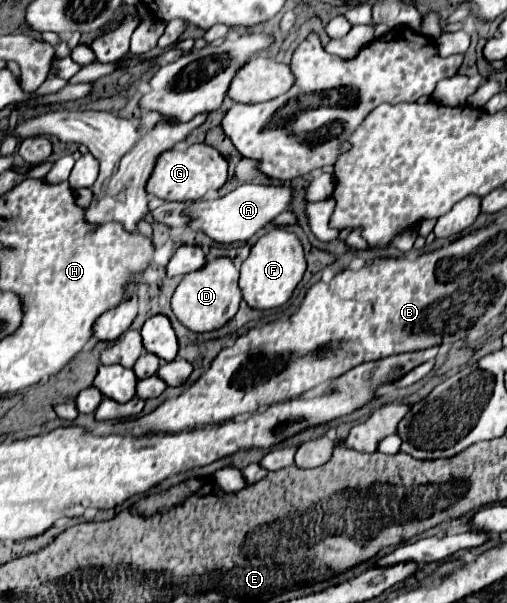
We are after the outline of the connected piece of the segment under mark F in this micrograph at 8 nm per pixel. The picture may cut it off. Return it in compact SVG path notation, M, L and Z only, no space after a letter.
M274 227L256 241L256 245L250 249L248 259L240 269L238 287L242 291L242 299L252 309L260 309L260 311L280 307L292 297L294 289L304 277L304 271L306 271L306 259L298 237L286 231L284 227Z

